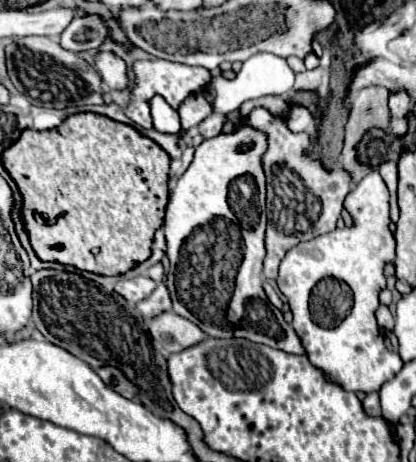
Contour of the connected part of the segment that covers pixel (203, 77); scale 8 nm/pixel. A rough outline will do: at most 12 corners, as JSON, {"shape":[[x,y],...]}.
{"shape":[[138,60],[126,114],[153,127],[148,98],[172,108],[211,81],[204,67]]}

